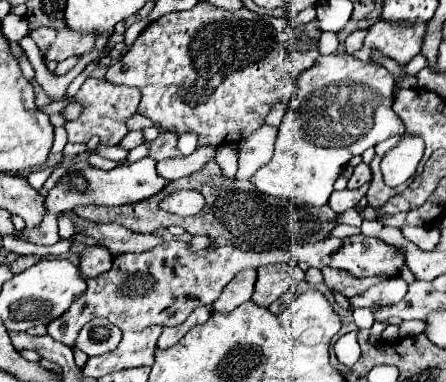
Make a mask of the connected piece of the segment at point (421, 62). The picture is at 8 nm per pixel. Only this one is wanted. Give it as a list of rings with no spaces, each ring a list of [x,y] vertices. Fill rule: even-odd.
[[[417,54],[406,66],[404,67],[404,75],[416,76],[417,72],[428,65],[428,61],[422,54]]]

